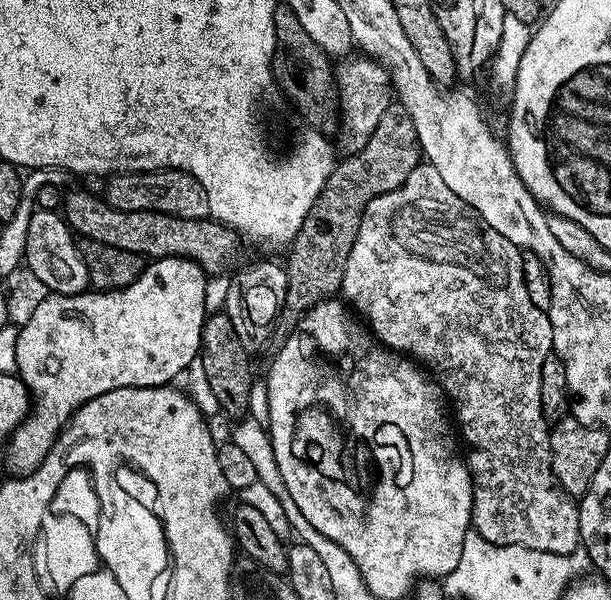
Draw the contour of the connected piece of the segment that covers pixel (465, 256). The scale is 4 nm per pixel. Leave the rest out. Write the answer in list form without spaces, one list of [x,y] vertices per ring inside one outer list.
[[[421,161],[414,169],[414,173],[410,173],[410,177],[406,177],[406,181],[398,185],[398,189],[382,193],[382,197],[374,197],[374,201],[366,205],[358,225],[358,233],[350,249],[350,257],[346,257],[346,273],[342,277],[340,291],[343,298],[354,308],[355,314],[362,317],[372,334],[385,347],[391,347],[392,350],[411,357],[417,364],[427,368],[450,403],[452,398],[452,403],[456,406],[454,419],[458,424],[459,434],[463,442],[465,439],[472,446],[472,452],[467,452],[466,455],[468,471],[472,474],[471,530],[494,545],[503,547],[518,545],[526,549],[538,549],[542,553],[569,555],[571,551],[581,546],[580,509],[577,500],[567,495],[564,488],[556,481],[550,453],[550,424],[542,413],[542,361],[546,361],[546,357],[553,354],[552,326],[547,311],[538,309],[538,305],[530,301],[530,293],[526,293],[526,281],[522,281],[520,252],[519,247],[506,241],[506,237],[502,237],[498,229],[490,229],[490,225],[482,221],[482,217],[473,207],[466,205],[466,201],[462,201],[458,193],[454,193],[446,186],[446,181],[442,181],[442,173],[438,173],[438,169],[434,169],[426,161]]]

